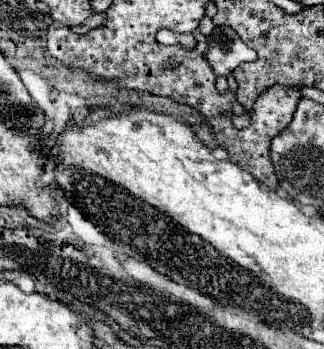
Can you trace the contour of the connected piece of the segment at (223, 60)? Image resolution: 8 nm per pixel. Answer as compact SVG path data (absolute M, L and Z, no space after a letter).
M227 26L217 28L209 36L207 60L217 76L229 76L239 64L251 62L255 58L257 58L257 52L245 46L239 38L235 38L235 32Z

